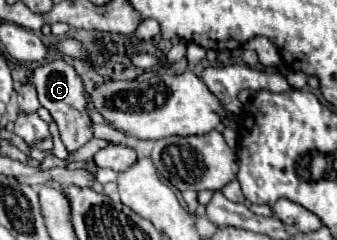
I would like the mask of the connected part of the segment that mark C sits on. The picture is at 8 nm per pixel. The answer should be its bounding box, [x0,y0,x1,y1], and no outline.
[33,60,93,152]

